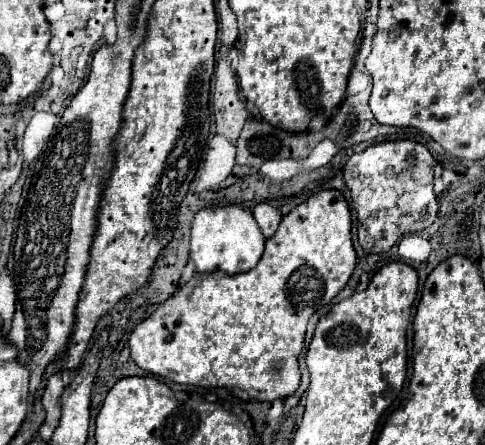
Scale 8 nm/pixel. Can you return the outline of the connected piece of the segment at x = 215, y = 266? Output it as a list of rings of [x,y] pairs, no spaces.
[[[226,204],[214,208],[202,208],[192,222],[192,238],[190,238],[190,258],[196,264],[198,272],[226,272],[238,274],[248,272],[256,266],[264,252],[264,234],[254,220],[250,208],[240,204]]]

